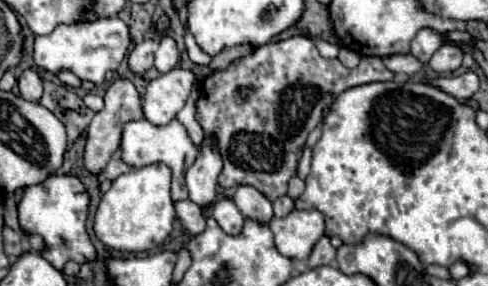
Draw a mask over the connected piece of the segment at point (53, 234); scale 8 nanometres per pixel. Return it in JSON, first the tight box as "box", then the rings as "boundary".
{"box":[18,174,96,268],"boundary":[[[52,174],[44,182],[24,188],[24,194],[18,204],[18,220],[22,230],[40,234],[46,240],[46,250],[42,252],[42,256],[54,268],[64,268],[64,262],[68,260],[76,260],[82,264],[84,260],[96,258],[96,250],[86,232],[88,206],[90,194],[86,192],[78,176]]]}

